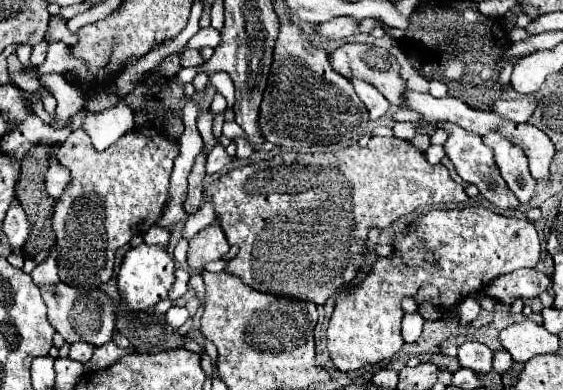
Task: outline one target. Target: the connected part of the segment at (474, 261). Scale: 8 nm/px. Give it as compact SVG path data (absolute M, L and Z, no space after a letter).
M485 207L429 211L427 215L411 223L405 235L397 235L393 257L381 257L369 277L359 287L355 287L353 295L335 301L335 311L327 327L327 349L333 365L339 371L353 371L391 359L395 353L399 353L405 343L401 337L401 321L405 315L401 309L403 297L413 297L417 303L429 301L445 311L451 305L463 301L463 297L467 297L469 293L485 289L487 283L491 283L499 275L511 273L521 267L535 267L539 261L539 253L541 243L529 219L497 215Z

